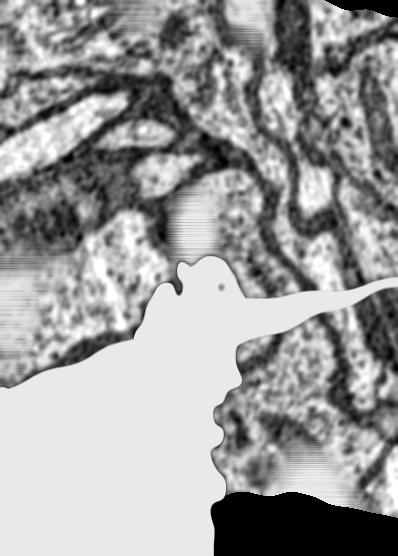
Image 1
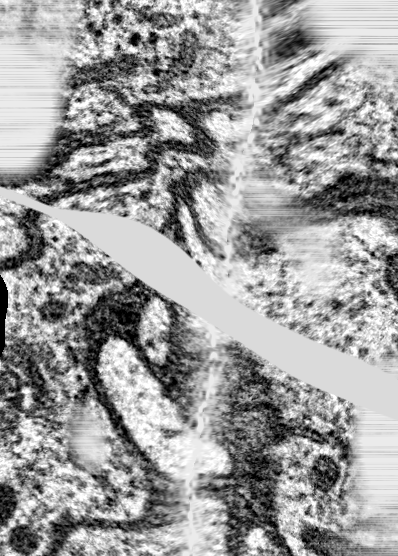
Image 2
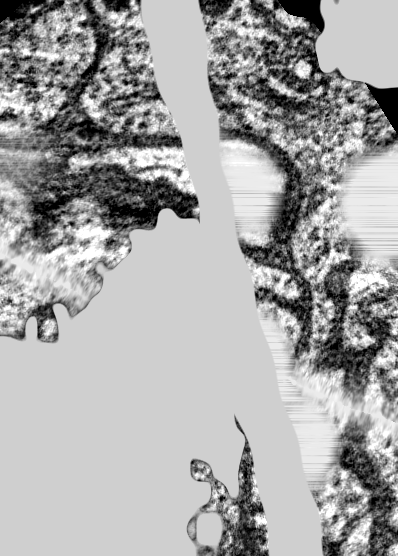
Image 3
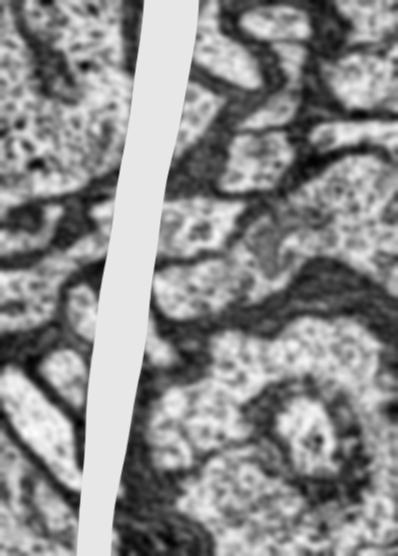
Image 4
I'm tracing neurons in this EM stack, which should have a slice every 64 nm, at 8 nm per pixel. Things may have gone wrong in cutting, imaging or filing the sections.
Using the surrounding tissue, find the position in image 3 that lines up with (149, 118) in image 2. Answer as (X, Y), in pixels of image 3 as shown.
(361, 334)

